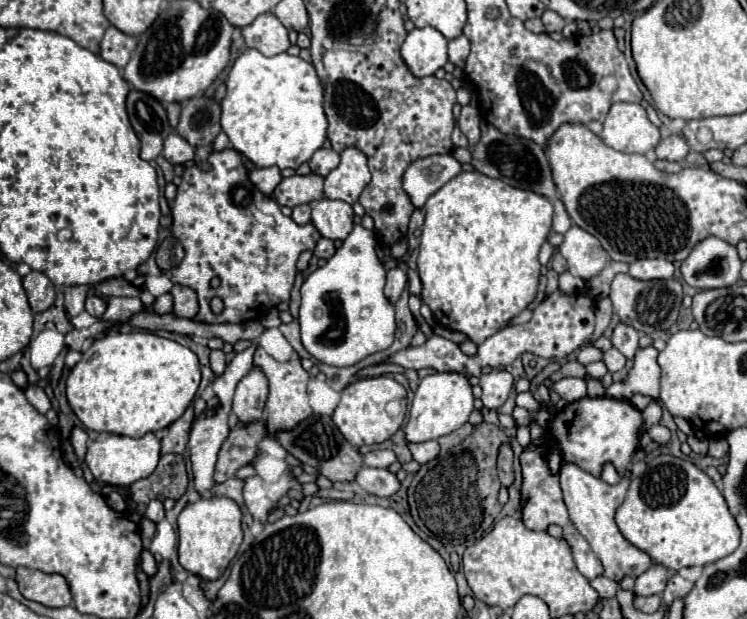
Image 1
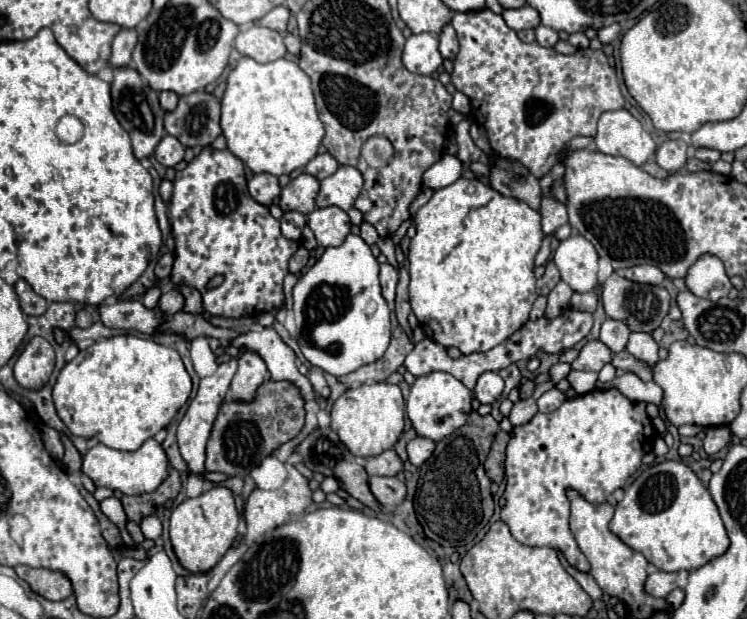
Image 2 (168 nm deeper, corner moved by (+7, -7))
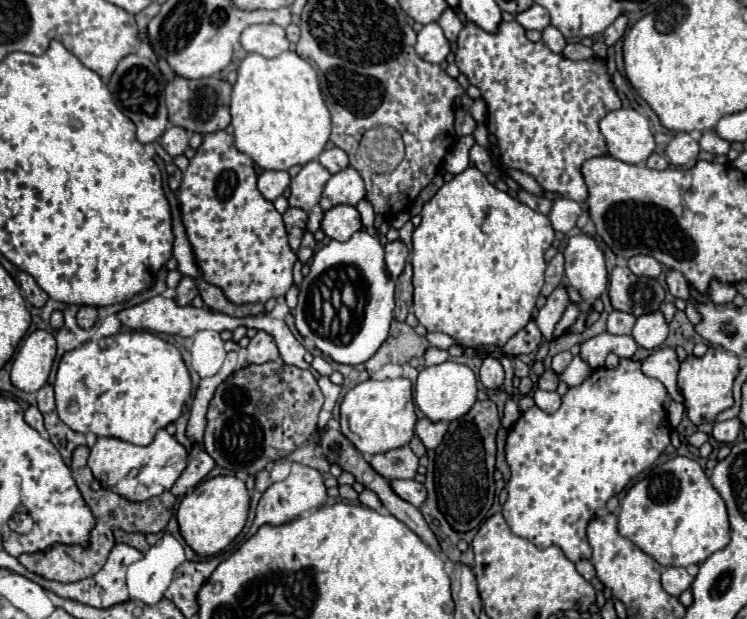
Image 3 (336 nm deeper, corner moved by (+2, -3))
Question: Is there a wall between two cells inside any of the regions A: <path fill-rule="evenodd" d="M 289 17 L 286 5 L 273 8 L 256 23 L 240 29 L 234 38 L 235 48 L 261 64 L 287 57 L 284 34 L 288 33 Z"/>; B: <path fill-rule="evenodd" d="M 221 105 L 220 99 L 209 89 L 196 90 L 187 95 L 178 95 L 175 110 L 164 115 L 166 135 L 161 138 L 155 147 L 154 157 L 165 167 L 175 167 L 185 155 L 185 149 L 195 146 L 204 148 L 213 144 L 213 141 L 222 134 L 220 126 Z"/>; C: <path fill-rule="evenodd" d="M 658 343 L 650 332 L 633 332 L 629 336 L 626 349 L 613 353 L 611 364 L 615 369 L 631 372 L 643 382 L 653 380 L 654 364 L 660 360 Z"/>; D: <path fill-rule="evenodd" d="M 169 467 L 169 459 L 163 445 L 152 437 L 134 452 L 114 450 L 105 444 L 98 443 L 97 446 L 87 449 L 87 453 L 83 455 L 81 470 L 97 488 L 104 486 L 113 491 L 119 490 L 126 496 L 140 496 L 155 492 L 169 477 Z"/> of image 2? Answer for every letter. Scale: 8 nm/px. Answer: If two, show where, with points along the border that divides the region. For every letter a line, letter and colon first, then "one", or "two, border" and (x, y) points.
A: two, border (255, 24), (270, 27), (283, 35)
B: two, border (166, 133), (174, 135), (186, 146)
C: two, border (625, 349), (633, 356), (653, 365)
D: one

